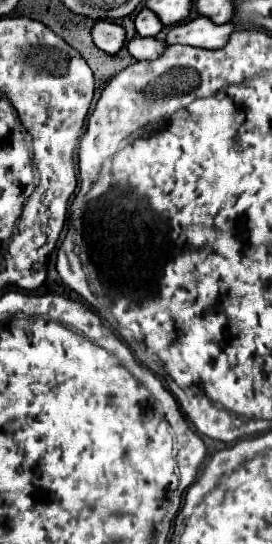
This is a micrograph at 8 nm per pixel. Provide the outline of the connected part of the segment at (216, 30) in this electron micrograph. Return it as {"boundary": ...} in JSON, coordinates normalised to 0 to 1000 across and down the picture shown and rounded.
{"boundary":[[[728,29],[699,40],[669,40],[640,48],[610,66],[610,81],[691,81],[757,92],[794,92],[831,85],[853,59],[860,59],[853,40],[801,48],[772,33]]]}

